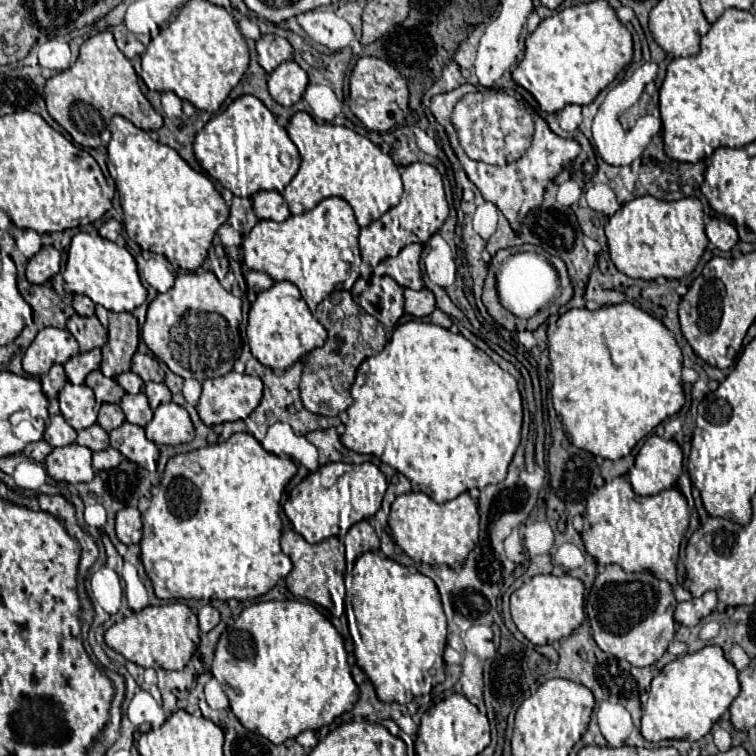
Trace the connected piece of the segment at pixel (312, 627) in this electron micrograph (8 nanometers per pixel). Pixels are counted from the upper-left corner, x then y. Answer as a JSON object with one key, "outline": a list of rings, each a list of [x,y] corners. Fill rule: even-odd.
{"outline":[[[269,600],[243,608],[233,626],[219,638],[211,673],[224,687],[237,720],[273,744],[283,744],[305,730],[319,730],[331,724],[337,716],[351,710],[359,698],[359,688],[347,664],[343,638],[313,604],[299,600]]]}

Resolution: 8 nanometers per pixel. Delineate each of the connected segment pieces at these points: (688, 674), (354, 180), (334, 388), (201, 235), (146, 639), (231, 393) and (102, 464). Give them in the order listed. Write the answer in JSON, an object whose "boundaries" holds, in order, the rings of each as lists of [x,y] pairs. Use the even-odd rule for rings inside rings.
{"boundaries":[[[[705,646],[693,654],[679,656],[677,660],[669,662],[651,682],[649,700],[641,718],[641,734],[651,742],[669,738],[701,740],[729,710],[739,692],[737,668],[725,658],[721,646]]],[[[295,112],[287,124],[287,132],[301,154],[301,168],[283,190],[291,214],[305,214],[323,198],[339,196],[351,204],[363,228],[399,204],[403,194],[399,168],[393,164],[393,158],[369,138],[347,126],[317,124],[307,112]]],[[[345,290],[329,294],[317,306],[315,316],[325,326],[329,336],[321,348],[315,348],[307,354],[301,376],[301,400],[309,412],[321,416],[339,416],[353,404],[349,390],[359,364],[383,348],[383,342],[377,340],[377,332],[385,332],[385,328],[381,328],[377,318],[363,312],[361,306],[353,302],[353,296]]],[[[113,116],[111,120],[107,154],[107,167],[123,206],[127,236],[143,250],[161,254],[171,264],[177,262],[183,270],[197,270],[207,258],[217,228],[229,216],[229,206],[213,182],[205,174],[195,172],[171,146],[159,144],[123,116]]],[[[169,602],[161,606],[147,606],[121,622],[113,624],[105,632],[105,642],[115,652],[123,654],[127,660],[143,668],[163,668],[163,670],[183,670],[199,646],[199,626],[197,616],[183,602]]],[[[231,370],[225,376],[209,378],[209,380],[203,382],[203,392],[201,392],[201,398],[197,402],[197,412],[199,412],[201,420],[207,426],[215,426],[215,424],[223,424],[223,422],[233,422],[233,420],[243,420],[261,402],[261,390],[263,390],[263,382],[257,376],[239,374],[239,372]]],[[[107,448],[107,450],[99,450],[99,452],[93,452],[93,468],[97,472],[101,470],[111,470],[115,466],[119,466],[121,462],[121,452],[117,452],[115,448]]]]}

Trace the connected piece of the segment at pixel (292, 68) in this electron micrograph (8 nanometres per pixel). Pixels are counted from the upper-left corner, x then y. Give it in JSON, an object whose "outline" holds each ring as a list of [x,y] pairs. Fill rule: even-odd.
{"outline":[[[285,60],[269,76],[269,92],[281,106],[291,106],[301,100],[307,88],[307,72],[295,62]]]}

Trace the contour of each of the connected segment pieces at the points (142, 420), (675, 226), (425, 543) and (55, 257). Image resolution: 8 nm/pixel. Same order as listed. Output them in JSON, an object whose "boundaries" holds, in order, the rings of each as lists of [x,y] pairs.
{"boundaries":[[[[143,392],[139,394],[125,394],[119,402],[121,410],[125,412],[127,422],[137,424],[137,426],[147,426],[149,420],[153,418],[153,410],[147,402],[147,396]]],[[[649,194],[645,196],[637,196],[629,202],[625,202],[605,224],[605,234],[609,240],[609,254],[613,264],[627,274],[629,278],[641,278],[641,280],[655,280],[659,276],[665,278],[683,278],[689,276],[695,266],[699,264],[709,240],[705,236],[705,226],[703,226],[703,210],[701,210],[701,202],[693,196],[689,198],[681,198],[675,202],[667,202],[667,200],[659,200],[653,198]]],[[[407,492],[395,498],[389,512],[391,536],[401,550],[415,562],[431,566],[463,564],[479,538],[479,514],[471,496],[465,492],[445,504],[433,502],[423,492]]],[[[43,246],[27,264],[27,280],[31,284],[43,284],[59,272],[61,254],[53,246]]]]}

